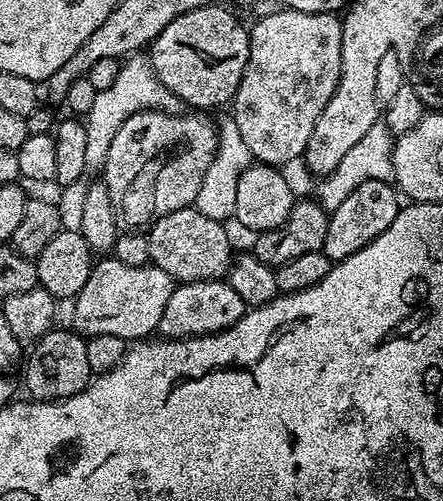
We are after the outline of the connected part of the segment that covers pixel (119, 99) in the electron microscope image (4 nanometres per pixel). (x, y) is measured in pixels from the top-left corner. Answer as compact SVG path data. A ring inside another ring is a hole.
M142 56L127 57L119 65L116 84L112 84L112 88L99 90L92 108L84 115L84 125L88 136L88 145L84 152L87 167L105 167L112 136L116 136L116 132L120 128L120 124L124 124L124 120L128 120L133 114L138 114L142 110L170 112L175 109L174 106L176 106L174 94L168 92L168 88L164 88L164 84L160 84L149 61Z

